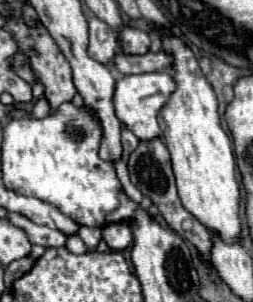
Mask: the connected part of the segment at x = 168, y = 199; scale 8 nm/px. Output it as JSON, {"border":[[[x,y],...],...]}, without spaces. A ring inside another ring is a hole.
{"border":[[[161,138],[149,140],[149,142],[139,142],[139,146],[129,156],[129,176],[131,176],[131,182],[141,190],[141,194],[149,196],[151,202],[159,208],[159,212],[165,218],[165,222],[169,224],[169,228],[175,230],[177,234],[185,236],[189,242],[193,242],[197,246],[197,250],[201,252],[201,258],[209,260],[209,248],[211,248],[209,230],[191,212],[187,212],[183,208],[183,204],[181,204],[179,196],[177,196],[177,188],[175,188],[169,150],[167,150],[167,146],[165,146],[165,142]]]}

